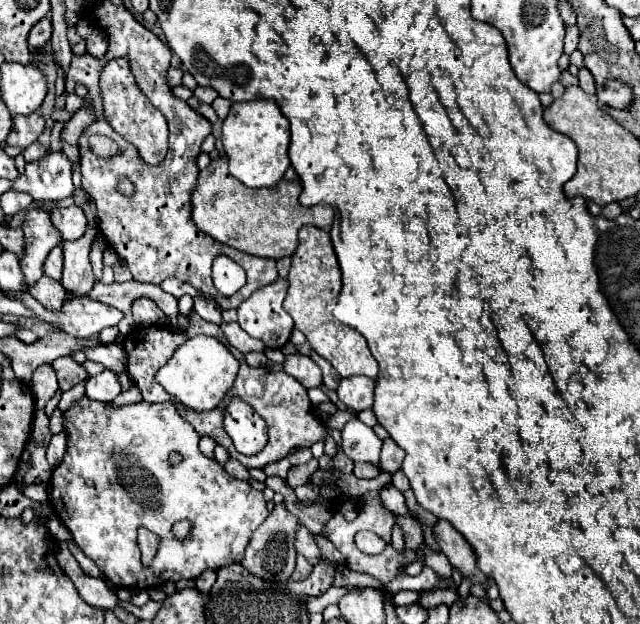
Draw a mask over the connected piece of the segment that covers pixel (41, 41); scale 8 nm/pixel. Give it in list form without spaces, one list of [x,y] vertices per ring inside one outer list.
[[[45,17],[31,29],[29,45],[35,49],[41,49],[49,43],[49,39],[51,39],[51,21],[49,21],[49,17]]]

